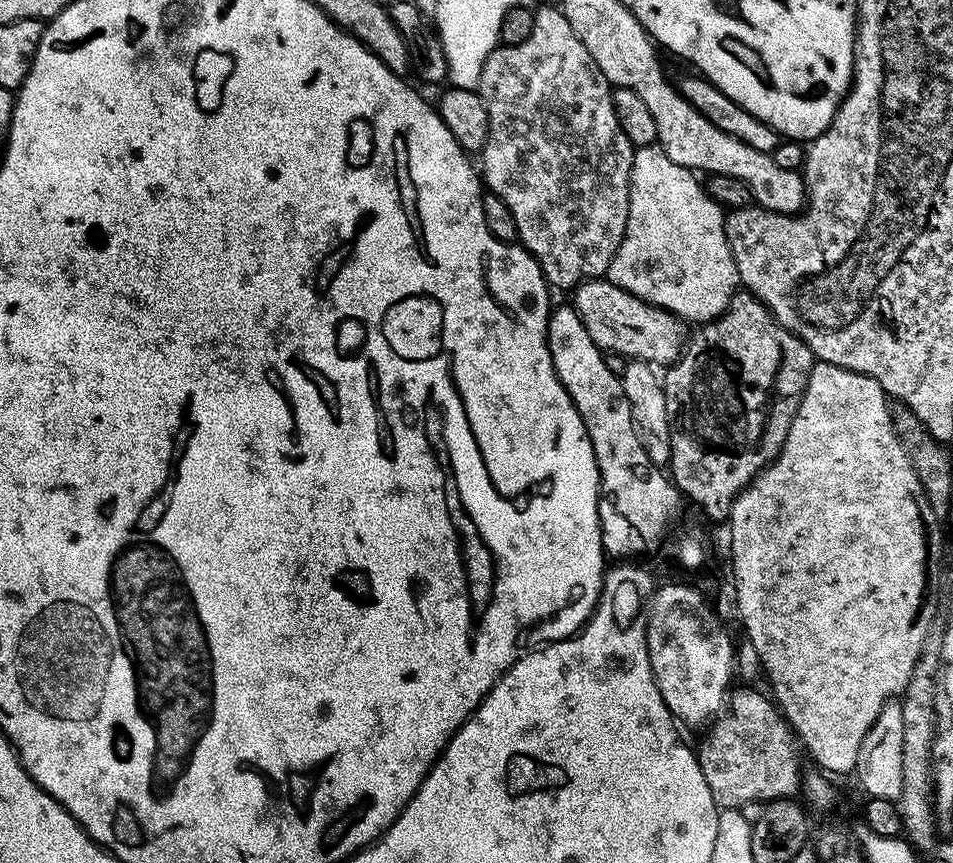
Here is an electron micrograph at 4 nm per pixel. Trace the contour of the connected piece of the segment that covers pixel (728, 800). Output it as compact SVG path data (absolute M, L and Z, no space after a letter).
M733 687L730 692L732 712L725 711L711 721L709 732L698 747L702 775L719 809L743 809L750 802L792 798L801 787L797 743L780 710L765 696L756 688Z

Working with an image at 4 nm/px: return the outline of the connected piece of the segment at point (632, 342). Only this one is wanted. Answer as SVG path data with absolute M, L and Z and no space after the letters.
M606 278L585 280L583 284L576 285L574 295L576 295L574 307L582 318L582 324L589 331L590 338L594 338L594 342L605 353L616 353L619 356L627 357L628 360L645 360L648 364L656 366L661 366L660 364L671 366L680 359L680 353L684 351L685 343L690 335L690 328L673 312L647 304L642 298L614 286Z

